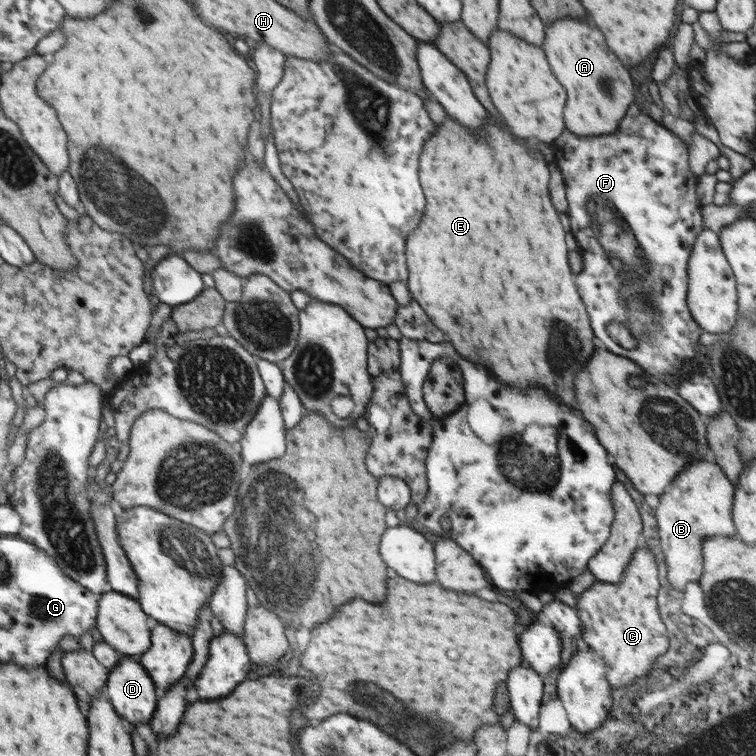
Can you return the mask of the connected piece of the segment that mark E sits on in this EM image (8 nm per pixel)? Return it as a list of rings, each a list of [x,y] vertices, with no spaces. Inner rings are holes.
[[[447,116],[437,125],[433,138],[429,138],[425,154],[421,154],[421,186],[427,186],[425,198],[429,198],[429,210],[425,210],[425,218],[421,218],[421,230],[413,230],[409,236],[406,284],[410,296],[426,312],[433,326],[447,334],[453,348],[459,350],[465,360],[483,364],[499,384],[515,388],[545,388],[547,384],[545,390],[549,394],[561,404],[575,408],[573,374],[583,368],[593,352],[593,334],[567,266],[563,228],[557,220],[557,212],[549,204],[547,180],[549,170],[543,156],[531,146],[515,144],[513,136],[495,118],[489,118],[485,138],[477,138]],[[527,322],[533,322],[531,330],[535,328],[535,332],[531,334],[537,334],[535,338],[539,340],[539,346],[535,344],[533,350],[533,368],[531,360],[527,360]]]

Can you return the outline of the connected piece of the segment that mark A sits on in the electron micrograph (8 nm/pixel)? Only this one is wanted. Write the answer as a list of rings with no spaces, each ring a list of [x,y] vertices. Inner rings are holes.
[[[560,18],[547,26],[545,44],[541,46],[549,54],[549,66],[557,74],[557,82],[569,90],[569,106],[565,106],[565,128],[577,136],[611,134],[617,122],[633,103],[633,84],[627,70],[619,64],[615,54],[605,46],[601,32],[591,20]],[[563,24],[587,24],[587,26],[563,26]]]

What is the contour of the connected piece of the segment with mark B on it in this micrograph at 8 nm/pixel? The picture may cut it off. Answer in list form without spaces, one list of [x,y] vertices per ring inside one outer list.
[[[711,460],[691,462],[681,474],[677,474],[677,482],[671,484],[673,486],[664,490],[665,494],[658,496],[654,517],[666,562],[666,579],[673,588],[683,592],[687,582],[697,581],[702,575],[702,540],[735,535],[734,522],[731,522],[731,494],[734,492],[731,481],[727,482],[727,476],[720,466],[711,464]]]

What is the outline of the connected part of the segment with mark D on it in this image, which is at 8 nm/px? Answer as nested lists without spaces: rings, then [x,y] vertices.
[[[123,656],[110,671],[105,692],[117,712],[134,726],[153,720],[158,688],[140,661]]]

